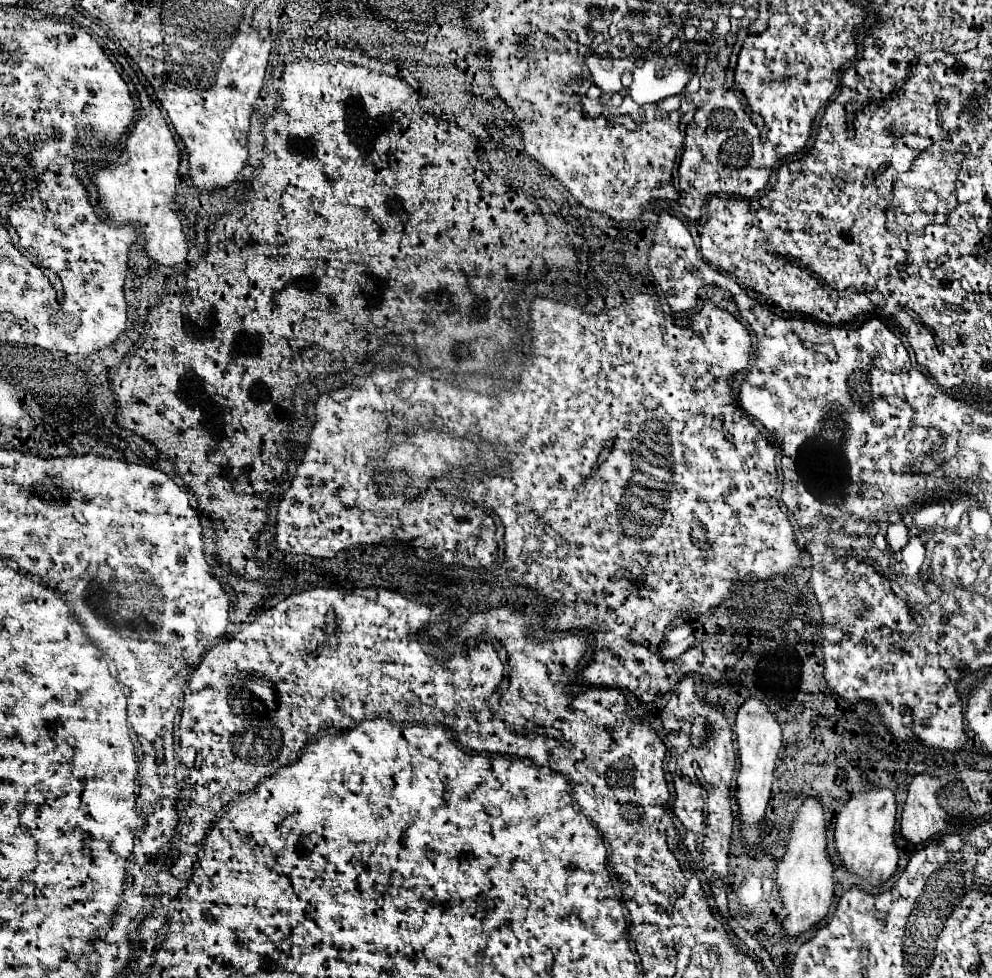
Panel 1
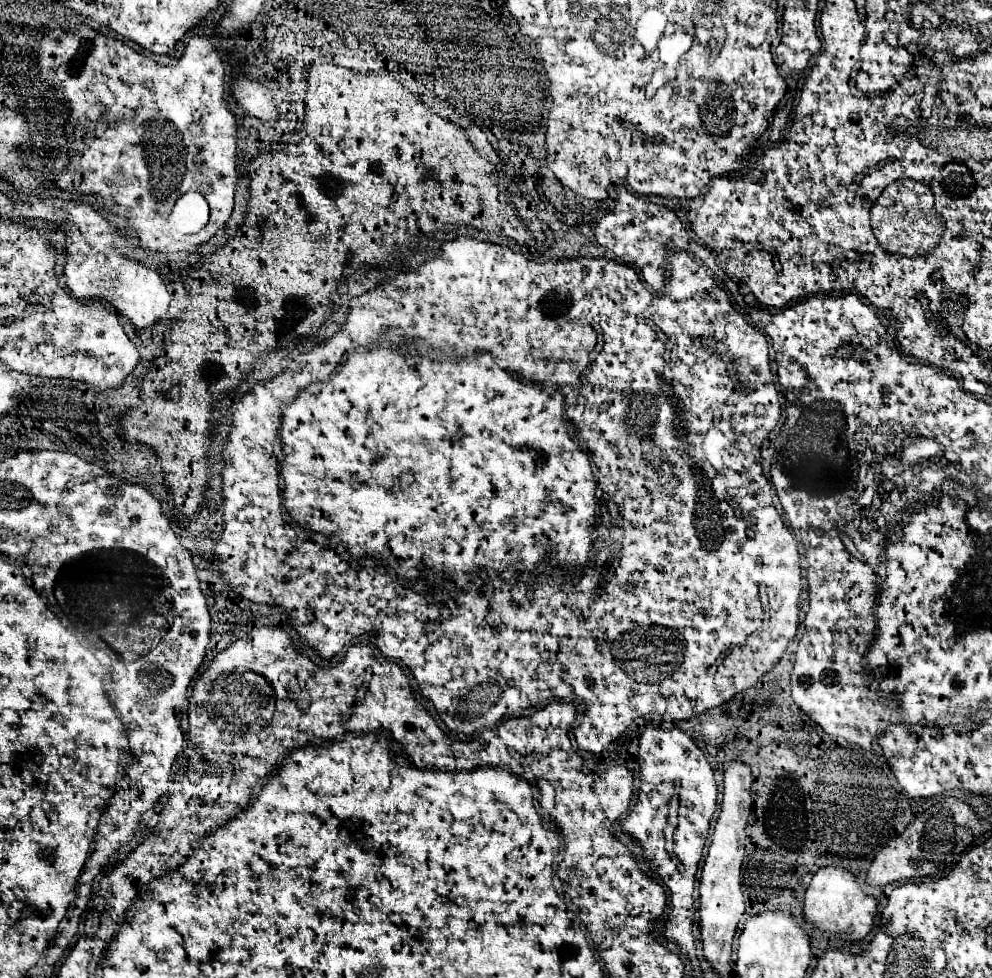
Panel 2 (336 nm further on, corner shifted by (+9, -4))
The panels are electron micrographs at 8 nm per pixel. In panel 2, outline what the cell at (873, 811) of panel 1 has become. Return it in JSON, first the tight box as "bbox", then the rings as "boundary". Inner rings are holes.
{"bbox":[804,863,878,941],"boundary":[[[830,863],[816,871],[810,887],[806,889],[804,917],[812,921],[818,929],[828,933],[830,937],[836,935],[842,941],[862,941],[874,925],[876,907],[878,901],[862,891],[856,877],[846,867],[838,863]]]}

